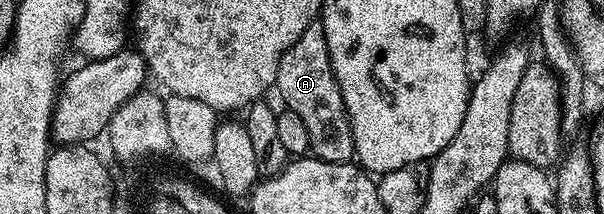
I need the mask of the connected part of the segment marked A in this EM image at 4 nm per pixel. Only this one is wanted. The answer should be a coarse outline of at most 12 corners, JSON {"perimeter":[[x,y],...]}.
{"perimeter":[[319,19],[282,55],[274,89],[311,156],[356,148]]}

